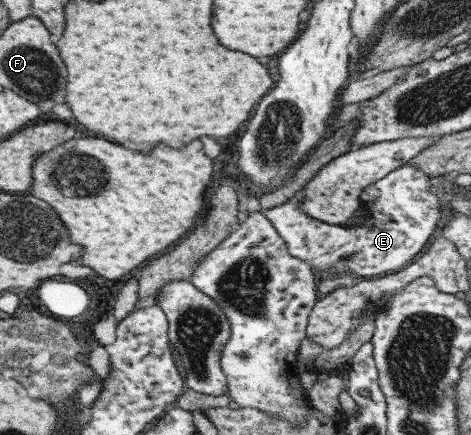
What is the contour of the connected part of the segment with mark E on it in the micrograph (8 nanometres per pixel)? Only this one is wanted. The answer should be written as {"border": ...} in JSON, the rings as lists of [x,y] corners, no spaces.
{"border":[[[410,164],[398,167],[361,192],[359,206],[370,213],[370,218],[355,225],[330,225],[308,217],[302,211],[302,192],[281,206],[266,209],[263,214],[284,239],[288,252],[307,262],[316,274],[339,276],[350,272],[377,278],[412,264],[444,224],[440,200],[436,192],[429,191],[430,180],[432,177],[420,168]]]}

